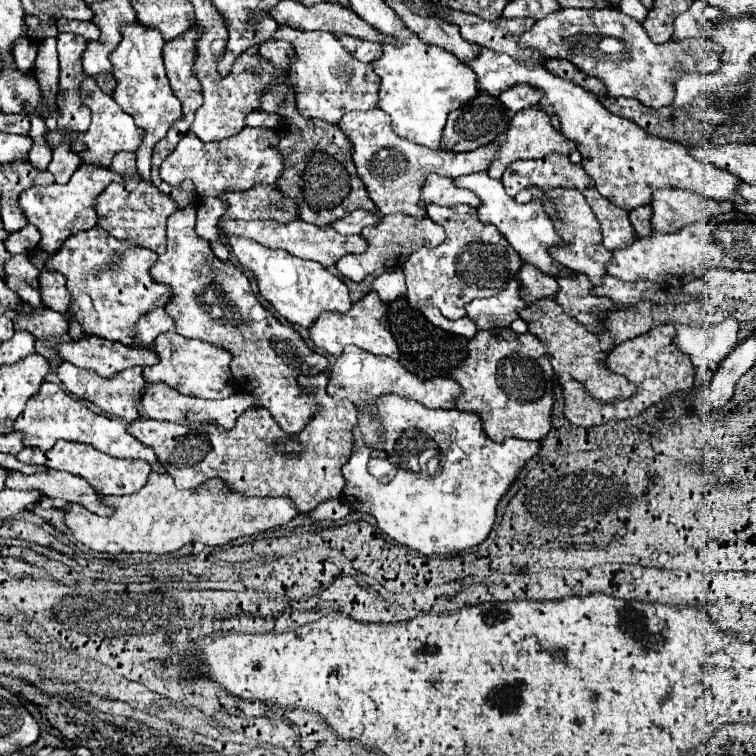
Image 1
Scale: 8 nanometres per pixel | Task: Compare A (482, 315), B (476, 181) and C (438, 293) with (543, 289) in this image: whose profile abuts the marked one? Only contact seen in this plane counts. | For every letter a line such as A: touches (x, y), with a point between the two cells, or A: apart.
A: touches (519, 292)
B: touches (538, 269)
C: touches (519, 270)

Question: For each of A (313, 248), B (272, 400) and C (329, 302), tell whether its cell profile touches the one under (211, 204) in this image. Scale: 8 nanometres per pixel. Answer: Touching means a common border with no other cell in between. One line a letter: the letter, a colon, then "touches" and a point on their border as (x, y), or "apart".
A: touches (219, 228)
B: touches (206, 239)
C: touches (228, 248)

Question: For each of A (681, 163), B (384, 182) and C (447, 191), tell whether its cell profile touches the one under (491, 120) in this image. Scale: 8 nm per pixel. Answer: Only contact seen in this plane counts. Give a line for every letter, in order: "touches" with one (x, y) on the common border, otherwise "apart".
A: touches (488, 94)
B: touches (472, 149)
C: apart

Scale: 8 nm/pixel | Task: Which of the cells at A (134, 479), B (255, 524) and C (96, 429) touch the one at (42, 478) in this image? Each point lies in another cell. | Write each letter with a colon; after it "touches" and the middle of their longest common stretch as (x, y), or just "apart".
A: touches (79, 477)
B: touches (92, 511)
C: apart

